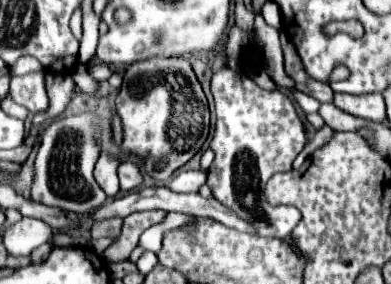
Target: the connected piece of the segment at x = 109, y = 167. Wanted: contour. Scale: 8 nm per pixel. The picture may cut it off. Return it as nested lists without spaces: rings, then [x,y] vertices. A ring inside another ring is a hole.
[[[102,153],[98,163],[96,163],[96,169],[94,169],[94,177],[98,181],[98,185],[104,189],[104,193],[108,197],[114,197],[118,195],[118,157],[114,157],[112,153]]]

